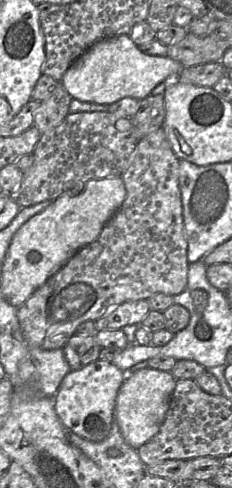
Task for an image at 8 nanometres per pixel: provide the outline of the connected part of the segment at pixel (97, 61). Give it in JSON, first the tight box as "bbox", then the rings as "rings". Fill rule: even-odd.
{"bbox":[60,35,184,104],"rings":[[[129,35],[100,40],[89,47],[68,68],[60,84],[73,99],[97,104],[112,104],[124,97],[142,100],[171,75],[179,75],[184,67],[169,56],[143,53]]]}

